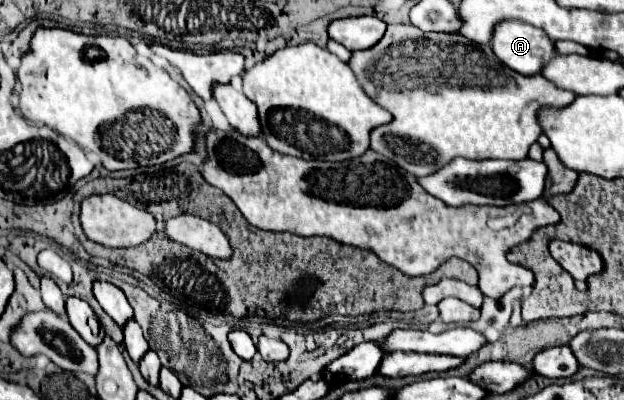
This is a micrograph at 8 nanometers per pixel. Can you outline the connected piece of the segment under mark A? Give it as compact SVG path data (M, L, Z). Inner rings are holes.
M504 19L494 27L490 45L494 55L522 75L536 75L556 51L552 41L532 25L518 19Z

